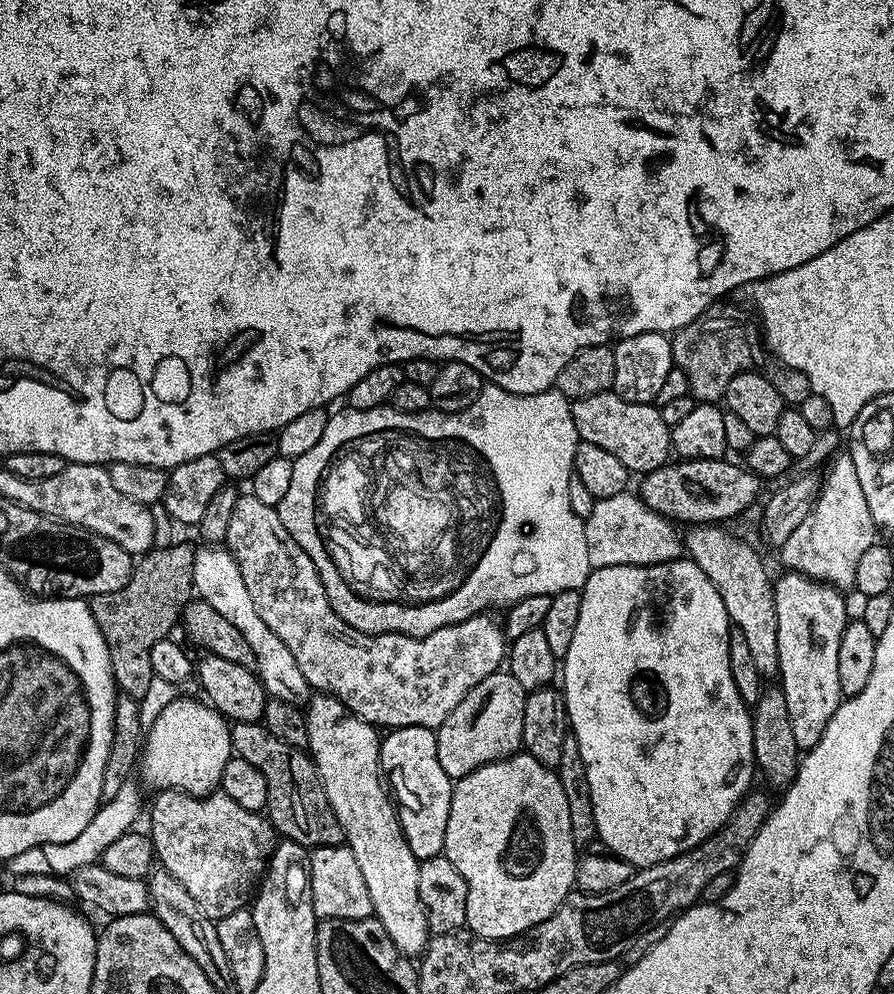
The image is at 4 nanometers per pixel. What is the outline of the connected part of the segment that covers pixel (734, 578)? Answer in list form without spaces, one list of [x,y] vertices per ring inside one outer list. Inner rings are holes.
[[[715,523],[689,527],[687,529],[689,532],[682,536],[682,544],[686,549],[687,555],[700,567],[702,574],[706,574],[706,578],[710,578],[710,582],[714,582],[714,586],[728,611],[729,621],[735,627],[740,628],[742,634],[746,634],[746,642],[748,643],[750,654],[754,657],[754,666],[760,671],[761,677],[766,678],[770,675],[773,677],[780,671],[776,607],[772,597],[774,584],[770,576],[768,580],[768,572],[764,569],[764,564],[760,561],[759,554],[750,545],[743,544],[734,533],[727,532],[724,528],[727,527],[717,526]]]

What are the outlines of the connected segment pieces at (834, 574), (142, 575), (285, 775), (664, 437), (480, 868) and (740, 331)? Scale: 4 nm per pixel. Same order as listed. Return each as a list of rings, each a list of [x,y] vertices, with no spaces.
[[[843,454],[832,464],[832,469],[825,478],[825,488],[811,501],[808,513],[790,534],[790,538],[785,542],[784,547],[779,549],[778,556],[788,563],[789,569],[803,572],[806,576],[811,576],[814,580],[829,582],[842,590],[851,589],[856,583],[854,570],[858,566],[858,558],[870,550],[870,546],[877,543],[878,530],[874,526],[874,518],[870,518],[870,506],[866,506],[866,494],[862,494],[862,485],[858,482],[858,470],[854,470],[854,462],[851,455]]]
[[[172,544],[169,548],[153,547],[135,561],[132,577],[122,586],[122,590],[110,594],[98,594],[88,600],[88,609],[102,630],[106,650],[110,650],[112,677],[123,695],[132,696],[138,701],[144,699],[150,690],[152,667],[150,650],[154,642],[165,639],[172,628],[172,616],[167,612],[175,600],[180,600],[193,591],[192,571],[196,553],[193,545]]]
[[[263,723],[259,724],[237,724],[231,725],[232,751],[241,756],[250,766],[262,772],[262,778],[266,778],[266,790],[268,791],[268,806],[266,809],[267,819],[281,837],[287,838],[300,844],[309,850],[321,848],[322,846],[334,846],[345,843],[344,827],[338,822],[330,802],[326,798],[326,790],[320,781],[320,772],[316,769],[316,762],[305,749],[295,748],[270,734]]]
[[[609,390],[572,400],[571,406],[574,426],[581,441],[610,450],[610,454],[615,454],[629,473],[647,474],[669,463],[673,451],[672,434],[666,422],[662,422],[662,414],[655,403],[630,402],[615,390]]]
[[[520,750],[503,759],[491,760],[488,764],[483,764],[481,768],[471,772],[469,776],[463,776],[461,780],[455,781],[450,802],[450,818],[446,822],[443,855],[447,856],[450,862],[454,862],[454,870],[458,870],[458,874],[462,874],[466,882],[468,891],[466,894],[466,928],[473,937],[507,942],[517,936],[523,936],[531,928],[537,928],[542,921],[556,913],[558,906],[573,891],[576,883],[578,849],[570,830],[570,806],[566,802],[566,790],[562,790],[559,775],[549,765],[543,764],[526,750]]]
[[[724,306],[709,308],[671,337],[675,367],[687,373],[691,395],[700,402],[723,401],[726,386],[730,386],[730,378],[739,372],[753,371],[764,360],[760,353],[762,336],[757,325],[752,325],[742,313],[732,308],[720,307]]]

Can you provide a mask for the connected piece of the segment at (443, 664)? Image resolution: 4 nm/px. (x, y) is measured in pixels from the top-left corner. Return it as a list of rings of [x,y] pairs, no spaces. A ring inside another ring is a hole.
[[[241,494],[238,498],[238,502],[234,506],[234,514],[230,518],[230,530],[228,531],[226,547],[238,562],[238,568],[242,570],[242,582],[246,582],[246,590],[250,590],[250,599],[254,602],[254,610],[258,610],[258,614],[262,614],[262,622],[266,622],[266,626],[270,626],[270,630],[274,630],[274,634],[278,634],[278,638],[282,638],[282,642],[286,642],[286,650],[290,650],[290,654],[294,654],[294,662],[298,662],[298,670],[302,670],[308,685],[319,693],[335,696],[337,700],[342,701],[348,707],[352,715],[361,716],[367,724],[379,726],[381,729],[384,727],[384,730],[409,728],[410,726],[422,726],[423,728],[435,730],[440,727],[442,722],[446,722],[450,710],[454,710],[454,706],[458,706],[458,702],[462,702],[462,698],[466,698],[466,694],[470,690],[474,690],[474,686],[478,686],[478,682],[482,682],[482,678],[486,678],[490,673],[497,671],[505,663],[505,629],[500,624],[496,625],[488,617],[488,614],[471,616],[462,622],[439,628],[425,636],[403,636],[400,632],[369,634],[359,632],[354,626],[350,626],[333,610],[332,603],[322,586],[322,578],[318,574],[314,562],[306,554],[306,550],[302,550],[302,546],[298,546],[294,542],[294,538],[288,533],[286,526],[282,526],[279,511],[275,507],[260,502],[254,495]]]

